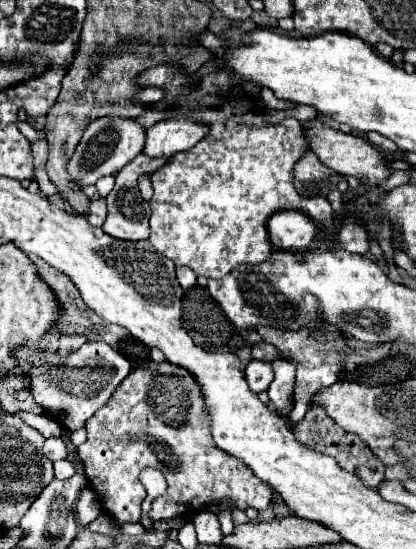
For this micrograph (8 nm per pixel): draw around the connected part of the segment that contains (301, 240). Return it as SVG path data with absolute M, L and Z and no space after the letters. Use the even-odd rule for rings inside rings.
M278 211L268 221L268 239L276 249L306 251L320 229L302 211Z

